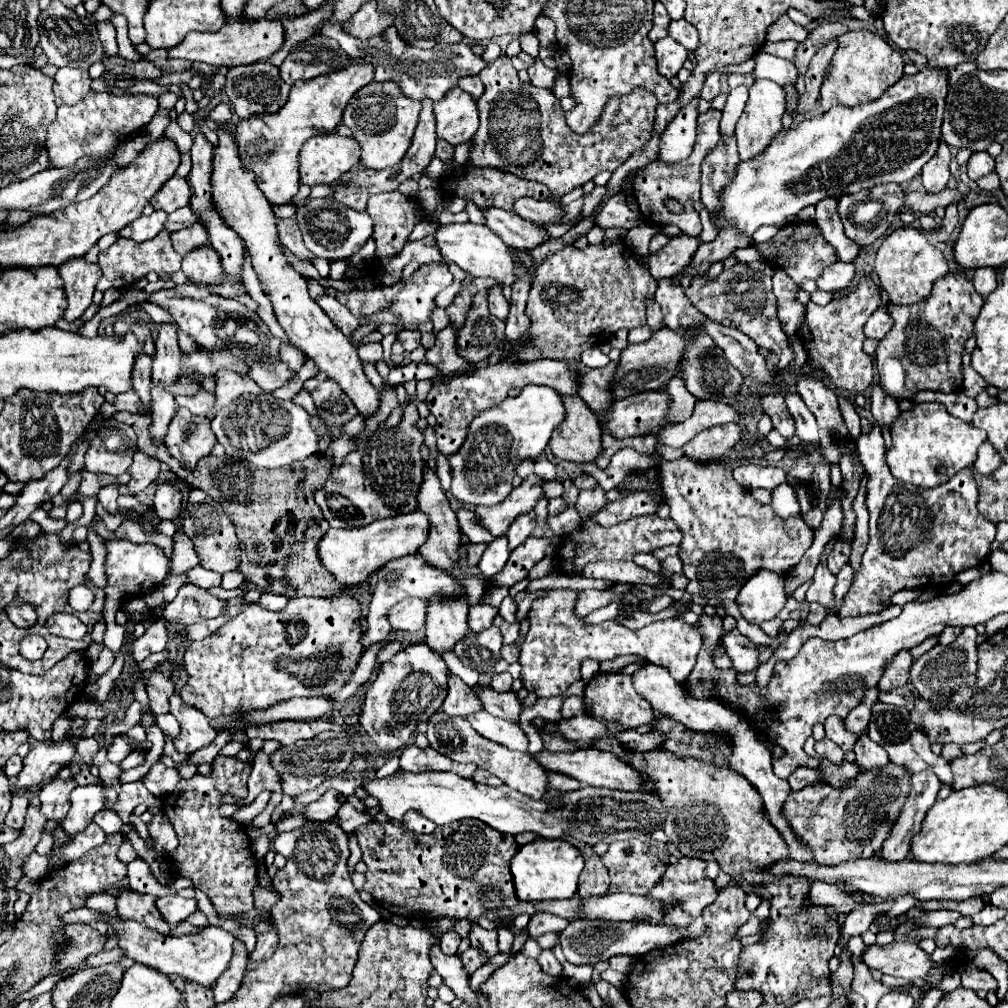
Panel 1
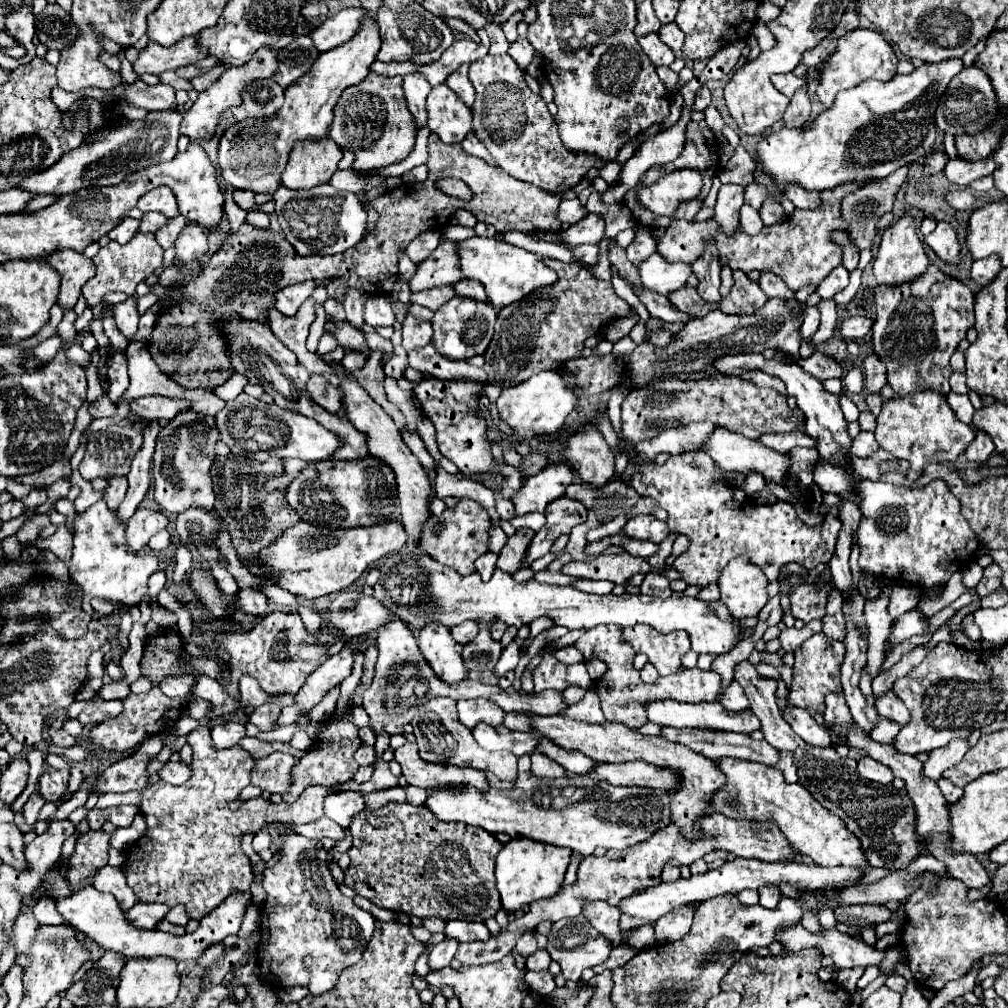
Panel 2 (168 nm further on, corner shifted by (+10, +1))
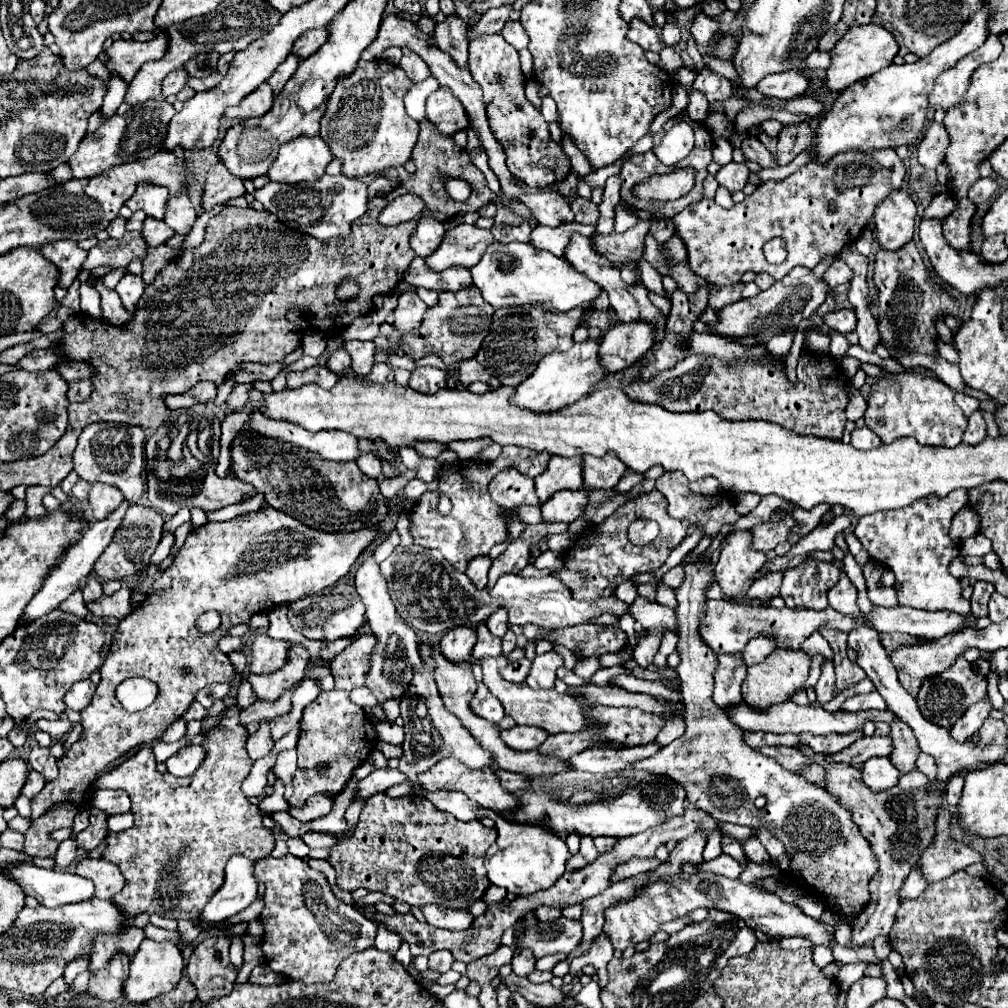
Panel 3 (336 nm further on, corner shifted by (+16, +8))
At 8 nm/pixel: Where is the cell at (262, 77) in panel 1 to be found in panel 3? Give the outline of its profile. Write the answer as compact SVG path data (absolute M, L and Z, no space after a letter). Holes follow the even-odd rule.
M264 82L254 92L250 92L240 104L236 104L232 108L226 108L226 116L238 118L238 120L252 118L252 116L262 116L272 108L272 102L274 102L274 92L272 92L270 84Z

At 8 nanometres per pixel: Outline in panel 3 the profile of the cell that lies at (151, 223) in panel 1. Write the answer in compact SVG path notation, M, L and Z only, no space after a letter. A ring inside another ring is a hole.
M114 218L110 224L108 224L108 228L106 228L106 232L110 234L110 238L122 238L124 236L124 232L126 232L126 220L124 218Z

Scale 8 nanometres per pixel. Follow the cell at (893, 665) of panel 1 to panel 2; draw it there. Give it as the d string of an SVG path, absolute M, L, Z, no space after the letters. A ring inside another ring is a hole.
M892 691L876 699L876 709L880 717L890 719L900 727L904 727L910 721L910 711L906 711L906 705Z

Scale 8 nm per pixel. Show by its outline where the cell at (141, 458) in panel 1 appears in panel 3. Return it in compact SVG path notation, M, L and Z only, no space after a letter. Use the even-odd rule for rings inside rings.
M102 482L92 484L90 496L88 496L88 502L92 506L92 512L94 512L96 520L102 520L112 510L116 510L122 500L124 500L124 496L122 496L120 490L116 490L110 484L102 484Z

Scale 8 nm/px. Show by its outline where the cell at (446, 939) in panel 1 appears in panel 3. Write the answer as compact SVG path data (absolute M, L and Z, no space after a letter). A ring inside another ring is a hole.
M436 950L436 952L432 952L430 956L428 956L428 966L430 966L430 970L436 970L436 972L446 972L446 970L450 970L450 964L454 962L454 958L452 958L452 954L448 952L448 950Z

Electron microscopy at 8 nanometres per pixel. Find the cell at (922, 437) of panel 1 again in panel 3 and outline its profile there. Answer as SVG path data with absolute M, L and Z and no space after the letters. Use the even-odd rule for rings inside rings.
M890 374L872 384L864 420L866 426L878 434L882 444L890 444L902 436L912 436L920 444L952 448L962 442L966 432L966 416L954 404L954 390L950 390L942 380L918 374Z

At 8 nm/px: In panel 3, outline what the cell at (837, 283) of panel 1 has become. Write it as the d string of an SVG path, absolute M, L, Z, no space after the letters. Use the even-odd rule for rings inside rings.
M838 258L822 276L822 280L830 286L830 288L836 288L836 286L842 286L842 284L848 284L852 278L852 270Z

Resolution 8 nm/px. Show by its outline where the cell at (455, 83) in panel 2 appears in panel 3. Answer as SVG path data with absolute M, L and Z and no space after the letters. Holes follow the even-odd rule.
M448 16L444 22L436 24L436 46L452 56L458 68L466 68L468 60L468 40L464 36L466 24L458 16Z

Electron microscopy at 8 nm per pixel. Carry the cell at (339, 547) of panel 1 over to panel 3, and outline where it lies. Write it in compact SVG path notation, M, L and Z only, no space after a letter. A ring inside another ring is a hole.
M264 504L258 512L248 512L228 522L208 522L200 528L194 528L188 534L174 564L166 568L162 576L152 584L150 598L146 600L146 604L134 610L128 618L124 618L116 634L112 636L110 654L106 656L100 668L102 680L94 692L92 704L82 710L82 734L70 746L66 758L58 760L58 768L60 768L58 778L48 782L42 788L42 792L36 798L32 798L32 818L42 816L48 808L52 808L58 802L72 802L76 806L88 804L90 782L96 776L100 776L108 768L108 764L112 764L116 758L120 758L122 754L126 754L136 746L148 744L150 740L158 740L164 734L164 730L188 710L188 706L194 702L194 696L200 688L214 682L232 682L236 678L234 666L230 664L228 656L218 650L218 640L230 626L244 624L252 614L268 610L276 604L288 604L304 596L320 594L324 588L332 586L342 576L346 576L352 564L356 562L356 558L378 536L380 530L376 526L362 528L356 532L316 530L268 504ZM208 610L216 610L222 618L222 624L218 630L204 634L196 628L196 618ZM134 676L152 680L158 686L158 696L146 710L130 714L118 702L116 686Z

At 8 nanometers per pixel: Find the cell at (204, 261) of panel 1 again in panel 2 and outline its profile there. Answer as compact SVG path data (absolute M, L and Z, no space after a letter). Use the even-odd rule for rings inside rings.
M190 223L182 229L182 235L176 239L176 257L182 259L186 265L192 261L198 261L200 257L206 257L208 245L206 245L206 233L196 223Z

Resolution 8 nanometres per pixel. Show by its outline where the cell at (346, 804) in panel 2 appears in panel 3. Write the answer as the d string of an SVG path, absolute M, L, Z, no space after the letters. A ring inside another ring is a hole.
M390 768L374 770L368 778L358 780L358 790L356 790L352 802L366 800L366 798L370 798L372 794L376 794L376 792L386 792L390 786L402 784L402 782L404 782L404 774L400 774L398 770L390 770Z

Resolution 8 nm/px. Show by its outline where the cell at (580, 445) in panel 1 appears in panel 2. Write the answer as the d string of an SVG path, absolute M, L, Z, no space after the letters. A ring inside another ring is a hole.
M590 423L584 425L584 431L570 435L564 443L566 461L588 485L602 487L614 479L614 453L602 437L602 433Z

